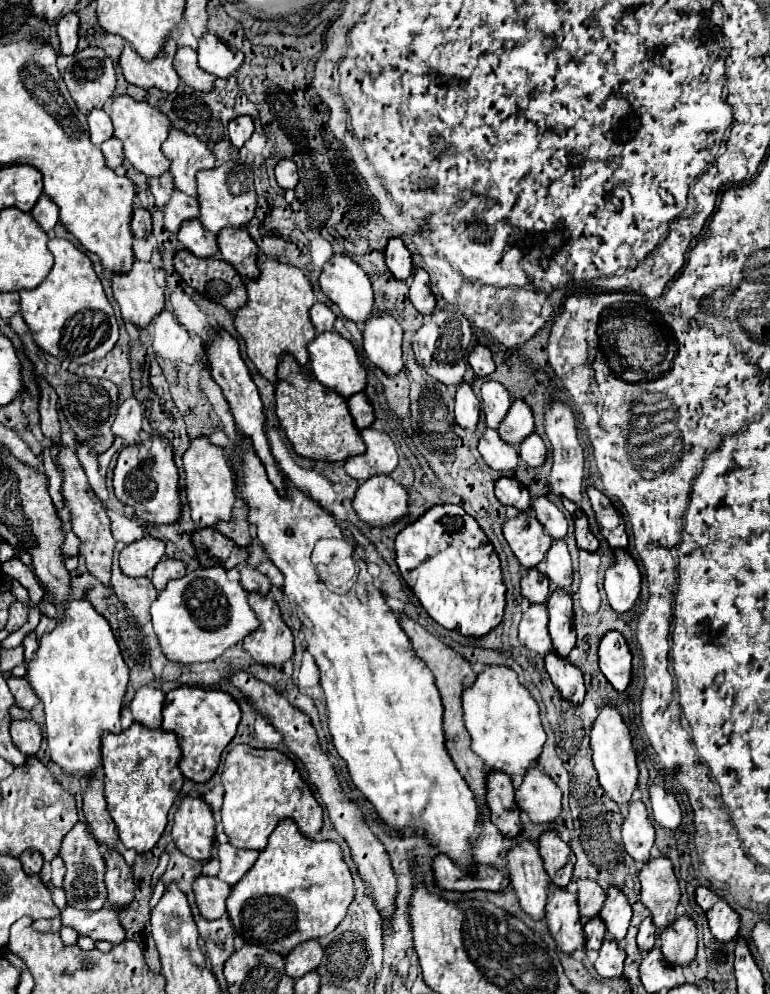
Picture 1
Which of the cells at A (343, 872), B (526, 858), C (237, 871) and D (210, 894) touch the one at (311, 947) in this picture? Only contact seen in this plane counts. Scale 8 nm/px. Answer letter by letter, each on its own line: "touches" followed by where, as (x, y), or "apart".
A: touches (299, 944)
B: apart
C: apart
D: apart

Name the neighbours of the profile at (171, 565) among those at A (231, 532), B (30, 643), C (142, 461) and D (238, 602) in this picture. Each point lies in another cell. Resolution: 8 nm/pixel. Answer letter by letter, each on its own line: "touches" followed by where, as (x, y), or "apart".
A: apart
B: apart
C: apart
D: touches (172, 579)

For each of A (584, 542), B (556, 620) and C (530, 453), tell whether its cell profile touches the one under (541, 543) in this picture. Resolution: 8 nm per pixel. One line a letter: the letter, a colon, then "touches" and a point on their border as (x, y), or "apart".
A: apart
B: apart
C: apart

